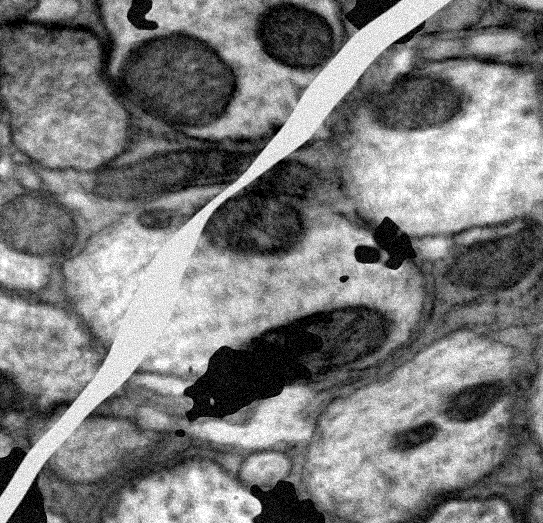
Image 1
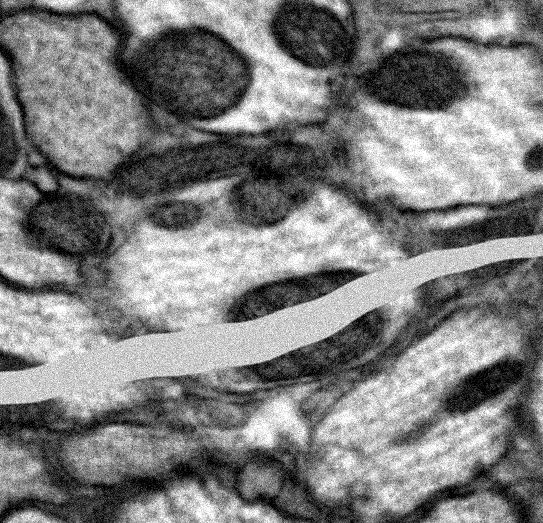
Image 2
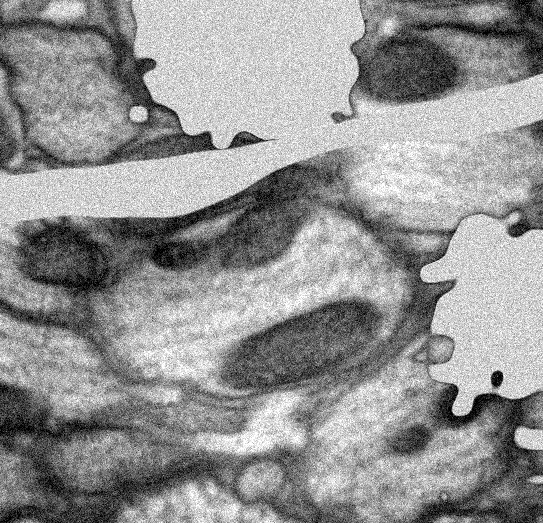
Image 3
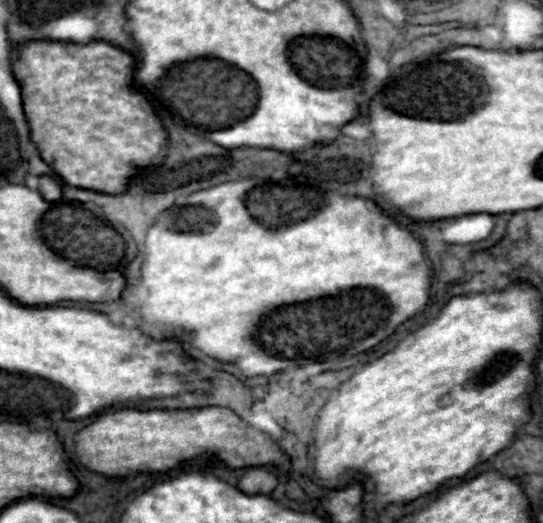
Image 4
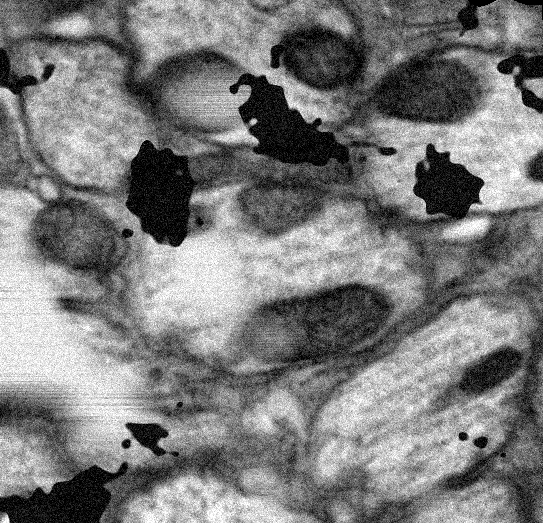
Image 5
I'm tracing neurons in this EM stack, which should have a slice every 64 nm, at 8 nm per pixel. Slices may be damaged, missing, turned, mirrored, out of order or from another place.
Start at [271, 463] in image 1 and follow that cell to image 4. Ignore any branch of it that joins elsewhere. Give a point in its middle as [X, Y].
[257, 483]

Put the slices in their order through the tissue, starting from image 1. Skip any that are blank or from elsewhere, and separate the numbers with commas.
1, 3, 2, 5, 4

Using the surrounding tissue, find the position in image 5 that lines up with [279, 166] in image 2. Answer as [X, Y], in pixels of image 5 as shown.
[281, 177]

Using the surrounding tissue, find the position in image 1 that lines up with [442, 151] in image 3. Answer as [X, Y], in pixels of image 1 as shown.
[449, 142]

